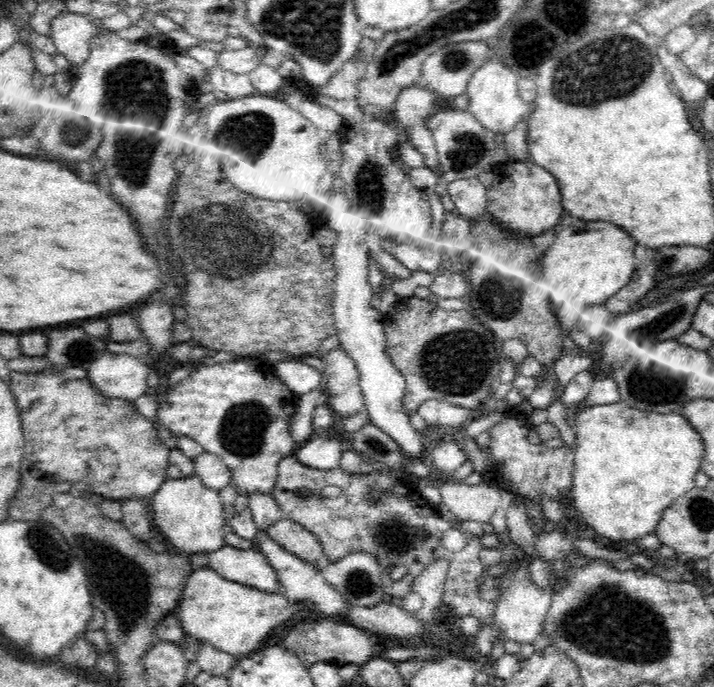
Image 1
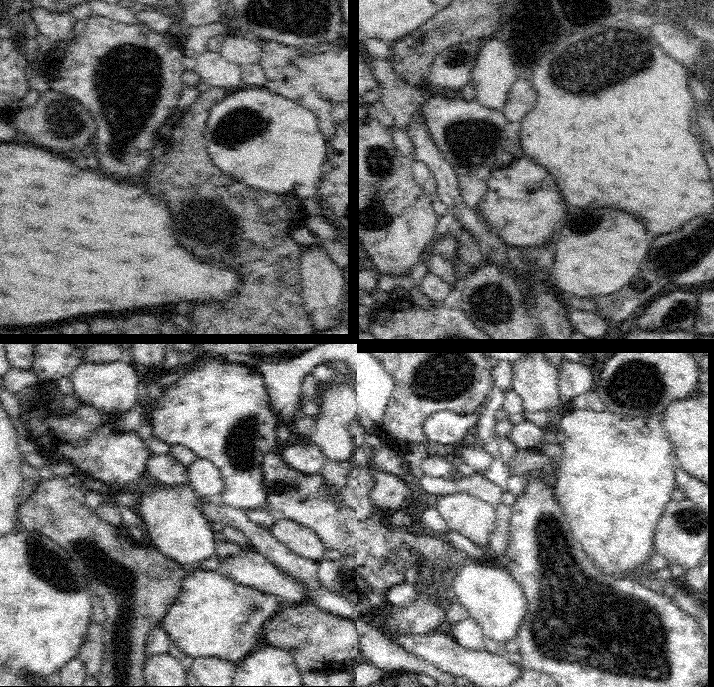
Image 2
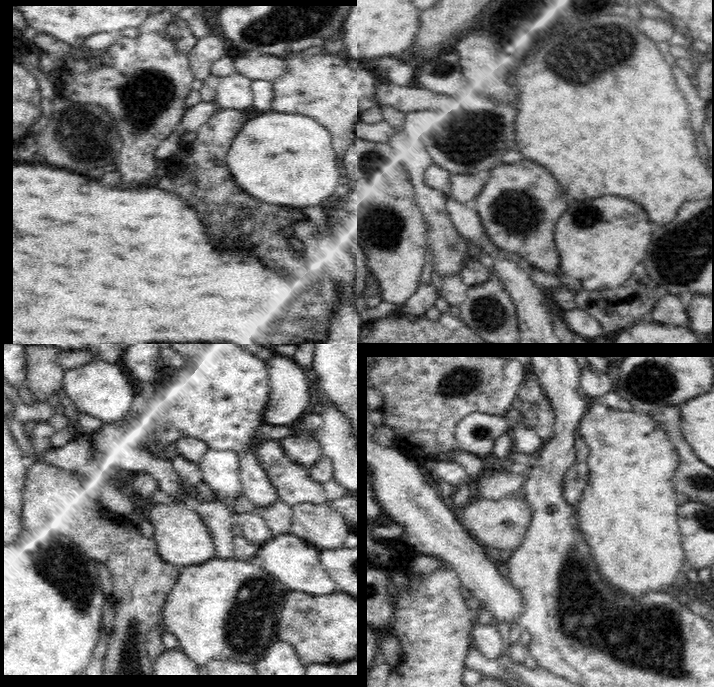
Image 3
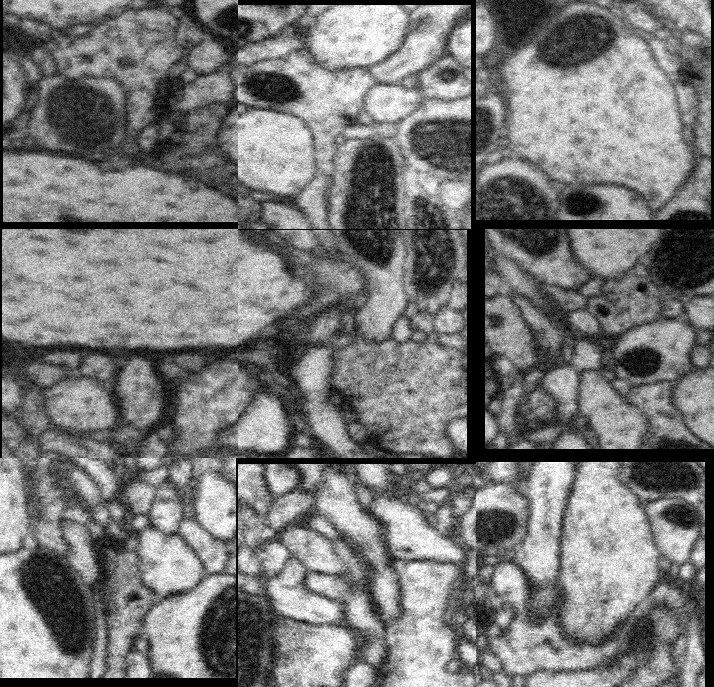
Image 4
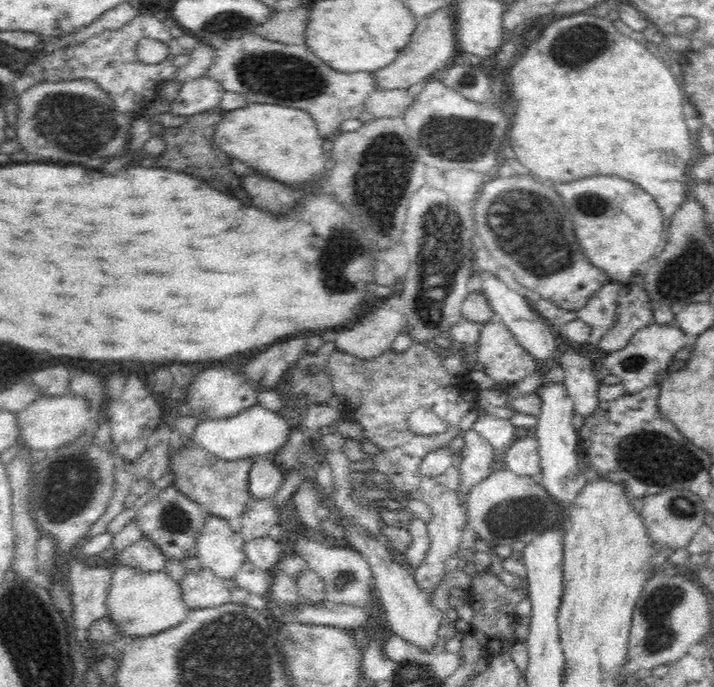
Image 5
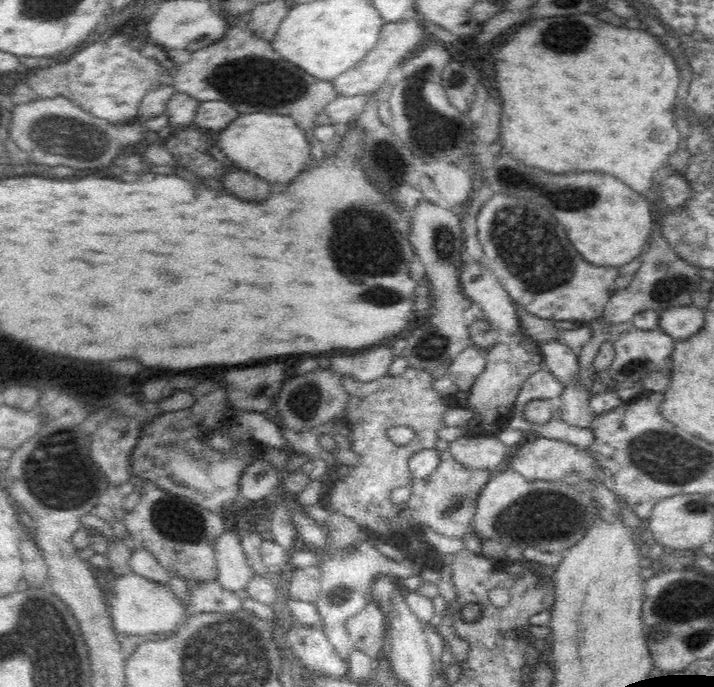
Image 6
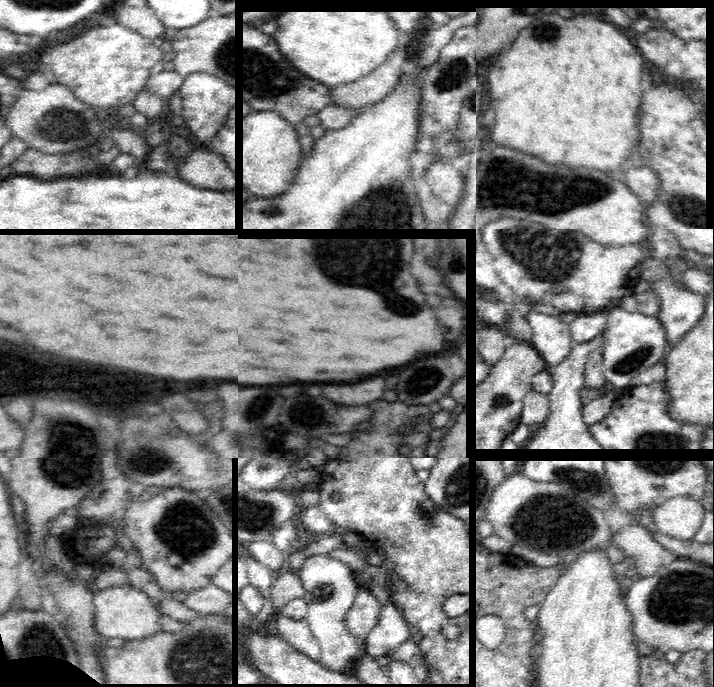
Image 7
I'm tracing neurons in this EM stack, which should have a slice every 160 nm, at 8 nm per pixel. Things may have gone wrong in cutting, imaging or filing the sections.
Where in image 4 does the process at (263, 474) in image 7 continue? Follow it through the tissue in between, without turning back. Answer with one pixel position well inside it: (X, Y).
(282, 479)

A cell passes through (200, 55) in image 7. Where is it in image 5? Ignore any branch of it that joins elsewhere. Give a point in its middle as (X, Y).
(270, 73)

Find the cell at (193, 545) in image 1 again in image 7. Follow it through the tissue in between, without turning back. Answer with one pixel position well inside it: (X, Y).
(122, 612)

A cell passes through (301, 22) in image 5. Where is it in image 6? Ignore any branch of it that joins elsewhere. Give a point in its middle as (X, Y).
(265, 20)

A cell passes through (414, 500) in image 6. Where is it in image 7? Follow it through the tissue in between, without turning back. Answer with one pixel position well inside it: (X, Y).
(493, 411)

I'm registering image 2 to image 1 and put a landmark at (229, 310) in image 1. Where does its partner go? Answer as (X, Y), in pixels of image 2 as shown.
(215, 298)

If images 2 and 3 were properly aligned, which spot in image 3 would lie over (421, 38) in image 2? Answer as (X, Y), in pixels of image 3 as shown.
(413, 46)

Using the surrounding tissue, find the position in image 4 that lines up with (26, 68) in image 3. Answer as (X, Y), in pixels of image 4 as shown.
(20, 50)

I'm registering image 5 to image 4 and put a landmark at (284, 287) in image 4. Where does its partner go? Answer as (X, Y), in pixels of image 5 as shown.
(286, 277)

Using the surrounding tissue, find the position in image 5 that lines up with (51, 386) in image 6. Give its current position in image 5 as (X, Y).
(64, 386)

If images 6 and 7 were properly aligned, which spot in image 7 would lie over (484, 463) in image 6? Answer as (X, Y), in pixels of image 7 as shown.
(491, 467)

